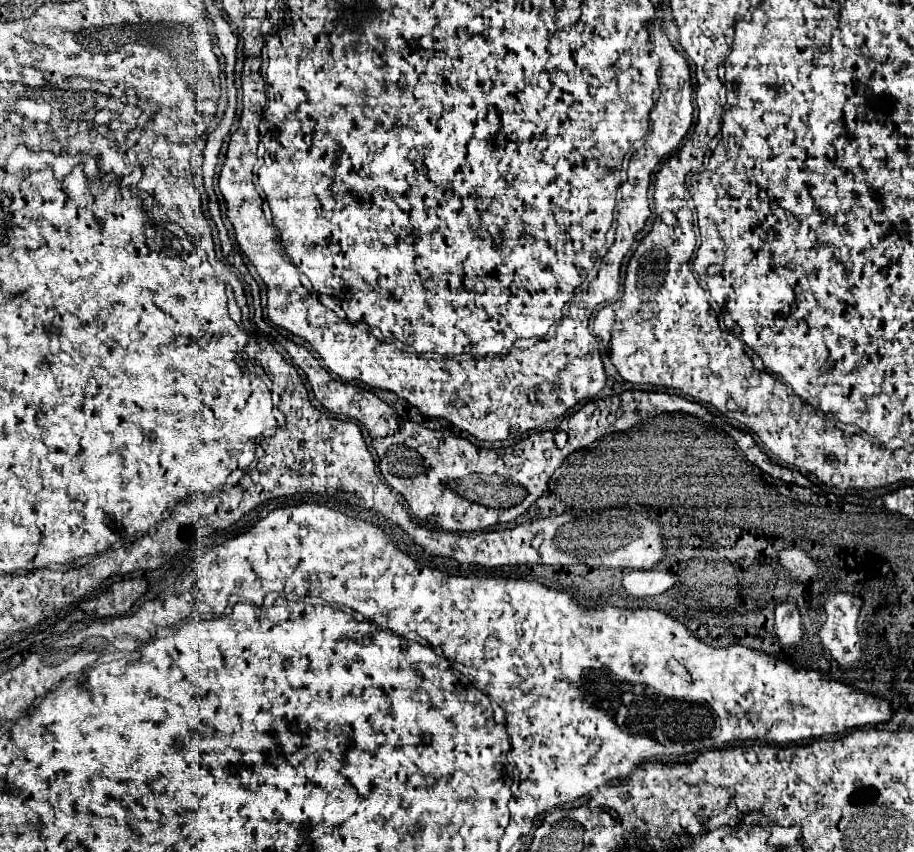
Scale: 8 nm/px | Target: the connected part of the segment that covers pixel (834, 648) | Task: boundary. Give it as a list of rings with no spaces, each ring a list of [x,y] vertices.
[[[835,593],[829,595],[827,623],[819,629],[819,639],[831,657],[841,667],[855,667],[863,659],[859,635],[857,635],[857,615],[863,599],[859,595]]]

